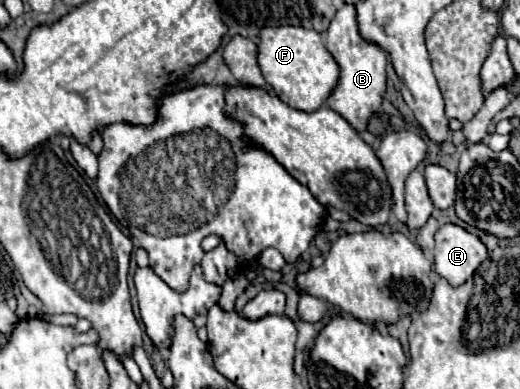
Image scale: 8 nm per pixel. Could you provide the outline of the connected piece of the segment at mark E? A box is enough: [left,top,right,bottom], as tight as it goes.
[434,225,488,287]

